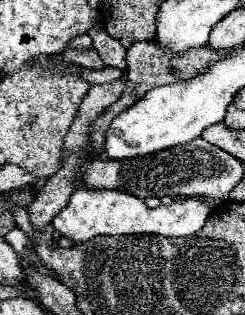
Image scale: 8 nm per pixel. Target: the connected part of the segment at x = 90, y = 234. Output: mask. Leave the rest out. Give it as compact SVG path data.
M81 186L71 194L69 204L55 216L55 232L83 244L95 236L115 236L115 234L161 234L161 236L191 236L201 230L207 222L211 208L199 198L175 200L171 206L159 206L155 210L147 208L143 200L121 190L97 190Z

